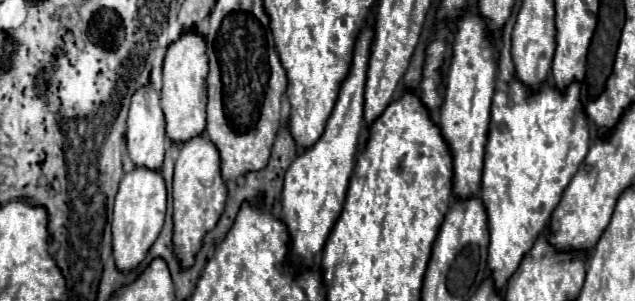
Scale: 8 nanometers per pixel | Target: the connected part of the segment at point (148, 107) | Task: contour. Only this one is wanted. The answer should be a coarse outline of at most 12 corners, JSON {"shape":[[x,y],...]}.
{"shape":[[152,86],[132,96],[128,156],[162,168],[164,114]]}

